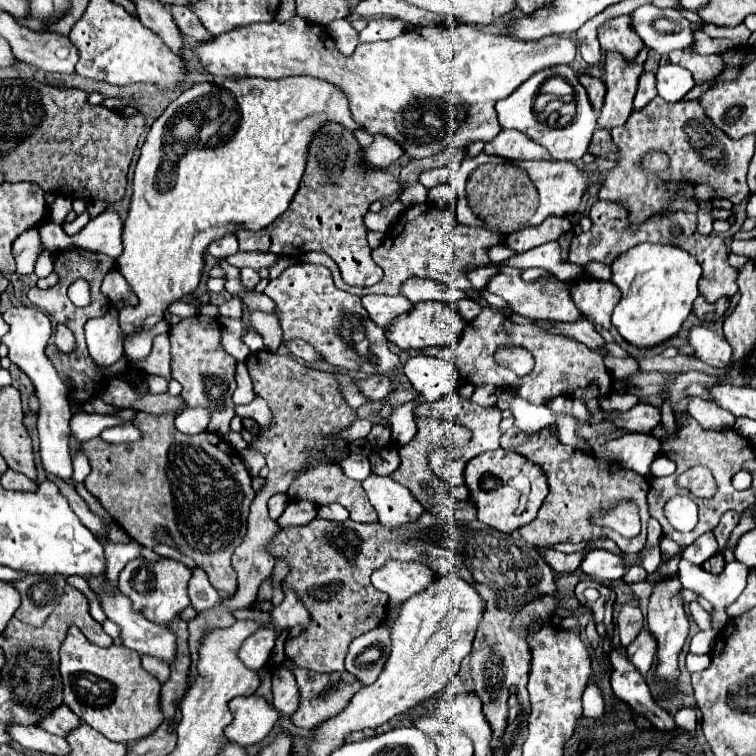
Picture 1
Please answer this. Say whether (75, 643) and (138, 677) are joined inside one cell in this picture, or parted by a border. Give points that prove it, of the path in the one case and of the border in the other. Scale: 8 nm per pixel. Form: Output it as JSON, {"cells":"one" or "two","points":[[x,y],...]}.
{"cells":"one","points":[[104,673]]}

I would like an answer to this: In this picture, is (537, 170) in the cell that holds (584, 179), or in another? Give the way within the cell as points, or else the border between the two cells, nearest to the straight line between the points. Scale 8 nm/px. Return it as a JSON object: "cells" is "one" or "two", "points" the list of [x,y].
{"cells":"one","points":[[557,167]]}

